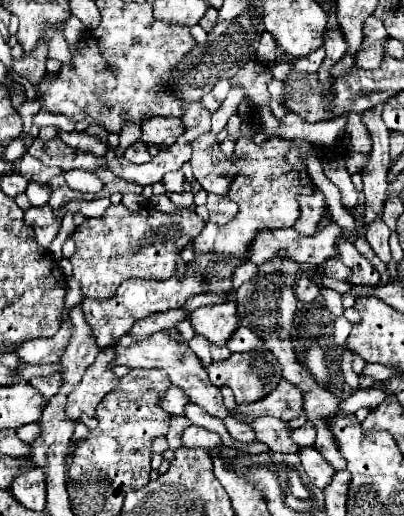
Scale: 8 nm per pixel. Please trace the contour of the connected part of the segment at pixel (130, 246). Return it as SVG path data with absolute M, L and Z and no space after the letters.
M122 203L110 205L106 213L98 219L86 219L74 233L76 253L70 257L74 267L74 277L80 281L84 297L92 299L110 299L114 297L118 285L130 277L146 277L148 273L156 273L156 279L166 279L172 275L176 265L176 253L180 253L188 243L192 243L198 233L204 229L206 221L198 217L192 209L180 209L172 213L160 213L154 207L142 207L138 213L128 211Z

